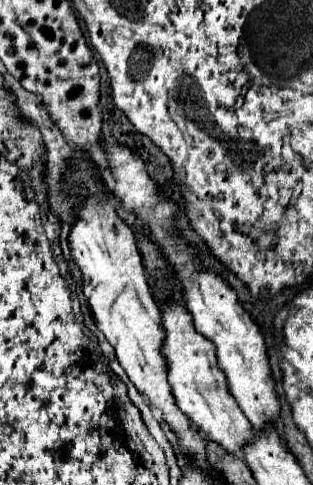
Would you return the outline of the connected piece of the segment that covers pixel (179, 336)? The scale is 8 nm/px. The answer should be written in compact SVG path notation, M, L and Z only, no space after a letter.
M169 304L165 308L163 328L165 328L163 354L167 356L169 382L177 406L189 416L189 420L197 426L199 432L207 434L209 440L219 444L227 454L239 456L239 452L253 442L255 430L245 418L243 410L239 410L235 398L227 388L227 378L217 364L215 346L195 330L191 314L181 304L179 306Z

